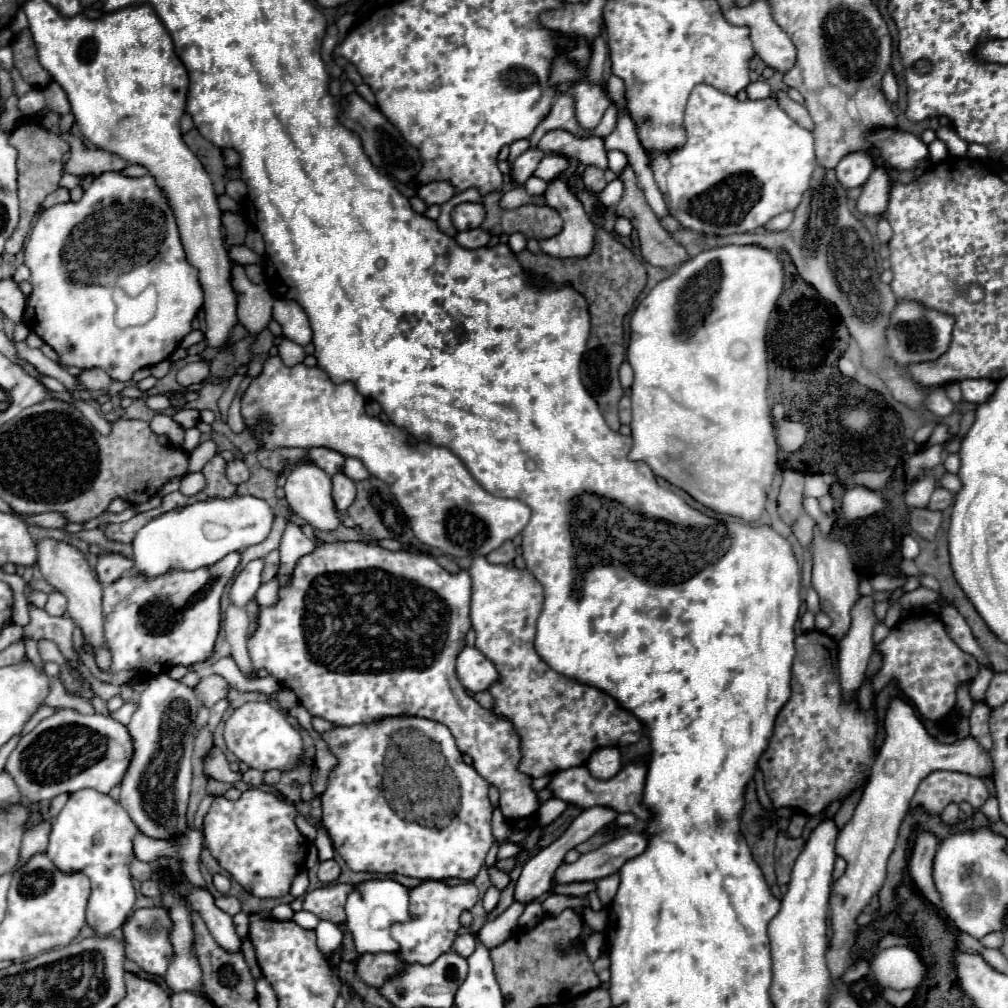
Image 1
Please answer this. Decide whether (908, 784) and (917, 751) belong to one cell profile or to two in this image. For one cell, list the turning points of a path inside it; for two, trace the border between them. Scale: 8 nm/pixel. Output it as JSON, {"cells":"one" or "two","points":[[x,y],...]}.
{"cells":"one","points":[[913,775]]}

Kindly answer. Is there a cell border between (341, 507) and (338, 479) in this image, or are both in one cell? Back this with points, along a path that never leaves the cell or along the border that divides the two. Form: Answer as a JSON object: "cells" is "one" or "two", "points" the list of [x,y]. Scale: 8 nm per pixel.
{"cells":"one","points":[[347,499],[341,493]]}

